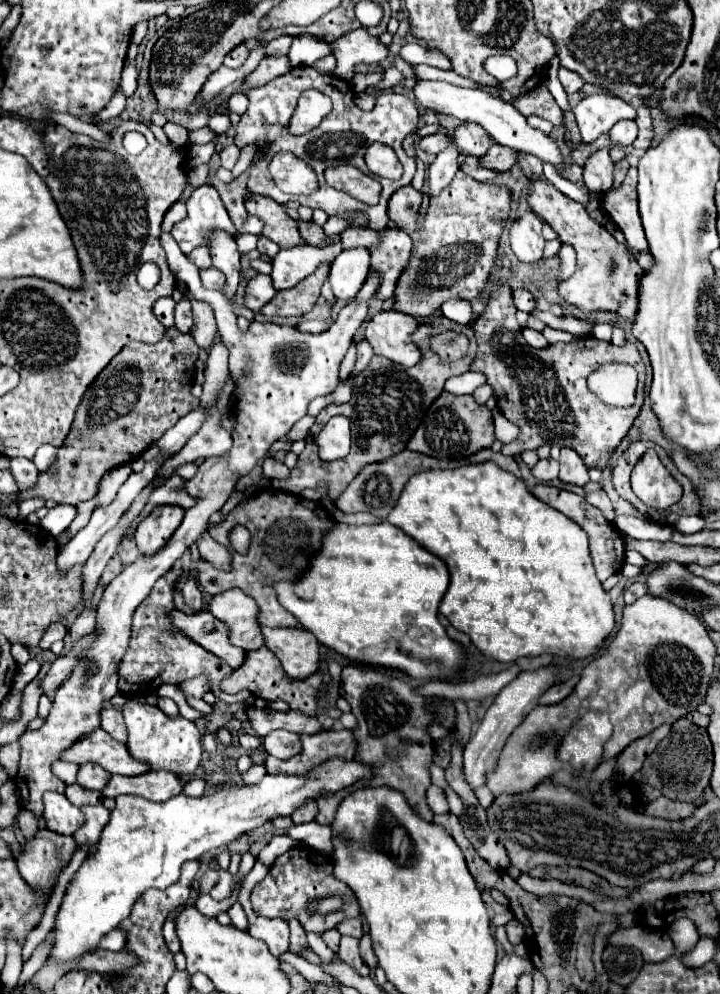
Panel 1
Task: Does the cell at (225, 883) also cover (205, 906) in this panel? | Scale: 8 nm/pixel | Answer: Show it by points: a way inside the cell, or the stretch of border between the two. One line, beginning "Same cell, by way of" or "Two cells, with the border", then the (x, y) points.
Two cells, with the border (210, 893), (210, 896), (214, 900), (222, 901), (226, 898), (229, 898), (231, 896), (231, 893), (235, 889)

